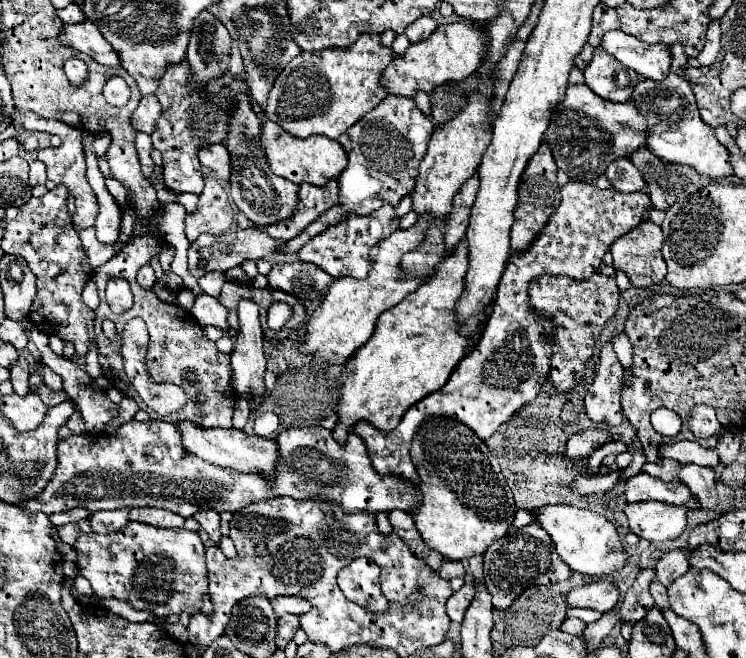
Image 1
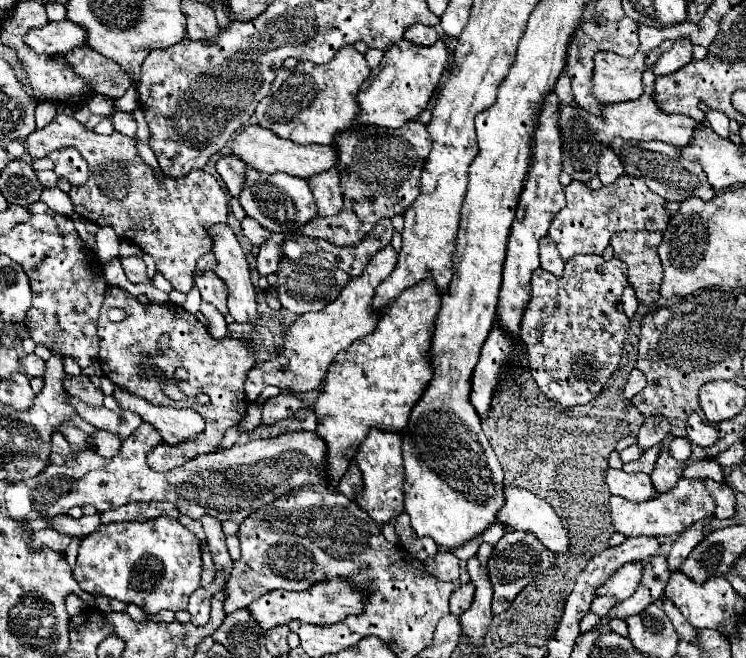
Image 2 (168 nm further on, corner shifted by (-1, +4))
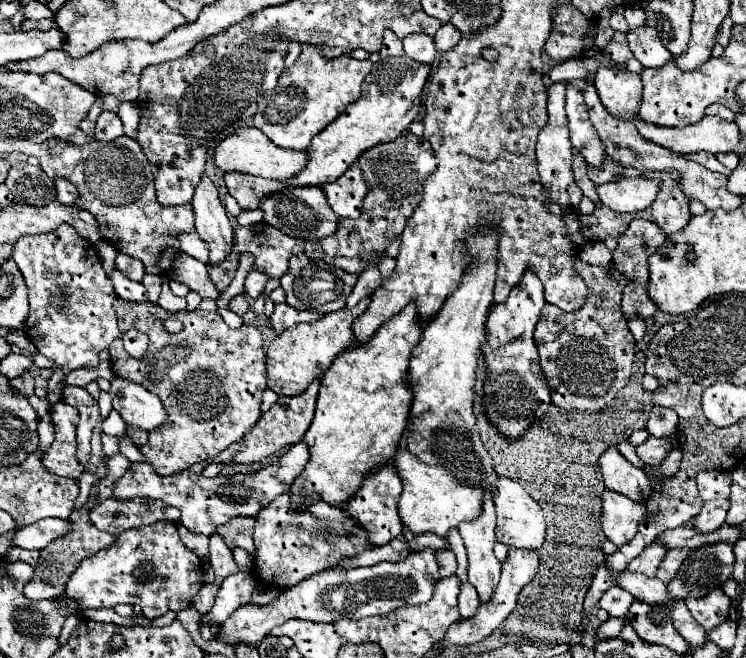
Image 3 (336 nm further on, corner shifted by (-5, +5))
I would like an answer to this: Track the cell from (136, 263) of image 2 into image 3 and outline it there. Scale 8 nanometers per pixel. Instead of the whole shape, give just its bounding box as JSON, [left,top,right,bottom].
[116,253,144,281]

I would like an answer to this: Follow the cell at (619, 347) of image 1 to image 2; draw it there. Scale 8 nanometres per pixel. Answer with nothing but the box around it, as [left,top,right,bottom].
[624,368,646,398]

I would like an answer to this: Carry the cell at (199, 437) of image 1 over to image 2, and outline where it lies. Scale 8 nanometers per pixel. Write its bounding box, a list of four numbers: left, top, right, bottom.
[114,388,204,446]

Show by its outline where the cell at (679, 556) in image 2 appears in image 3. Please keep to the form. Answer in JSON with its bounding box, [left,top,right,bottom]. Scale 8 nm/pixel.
[694,499,730,533]

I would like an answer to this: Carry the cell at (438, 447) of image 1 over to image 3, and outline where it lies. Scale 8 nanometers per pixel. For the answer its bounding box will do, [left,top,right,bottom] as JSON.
[394,227,498,537]

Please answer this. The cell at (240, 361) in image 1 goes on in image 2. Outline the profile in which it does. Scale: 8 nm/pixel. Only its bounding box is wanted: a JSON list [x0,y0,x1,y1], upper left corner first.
[208,226,258,324]

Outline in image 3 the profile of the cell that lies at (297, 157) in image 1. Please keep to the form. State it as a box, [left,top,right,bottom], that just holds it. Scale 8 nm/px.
[214,127,306,181]

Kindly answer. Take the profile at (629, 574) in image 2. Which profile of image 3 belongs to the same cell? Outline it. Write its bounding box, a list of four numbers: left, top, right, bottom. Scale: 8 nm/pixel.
[628,545,666,577]

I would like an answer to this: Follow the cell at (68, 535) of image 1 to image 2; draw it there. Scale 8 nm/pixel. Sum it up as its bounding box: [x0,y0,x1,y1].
[34,528,74,552]

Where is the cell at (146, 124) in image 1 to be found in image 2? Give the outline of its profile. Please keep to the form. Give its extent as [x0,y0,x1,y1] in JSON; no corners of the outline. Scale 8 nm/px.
[112,110,138,136]

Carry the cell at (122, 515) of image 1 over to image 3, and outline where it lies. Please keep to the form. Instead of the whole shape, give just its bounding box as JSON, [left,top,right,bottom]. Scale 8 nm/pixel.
[12,519,70,549]

